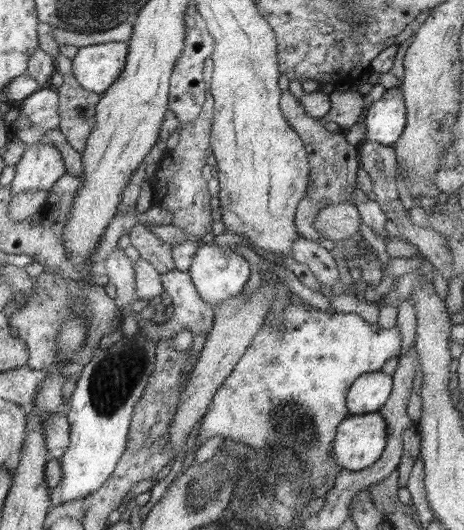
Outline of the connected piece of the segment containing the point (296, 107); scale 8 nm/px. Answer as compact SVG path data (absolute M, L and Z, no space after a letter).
M283 91L280 107L293 130L302 138L311 163L311 182L307 186L306 196L315 202L328 202L329 205L351 203L353 191L356 188L356 174L360 169L357 146L353 146L343 134L343 131L329 132L319 118L309 116L304 106L291 93Z

